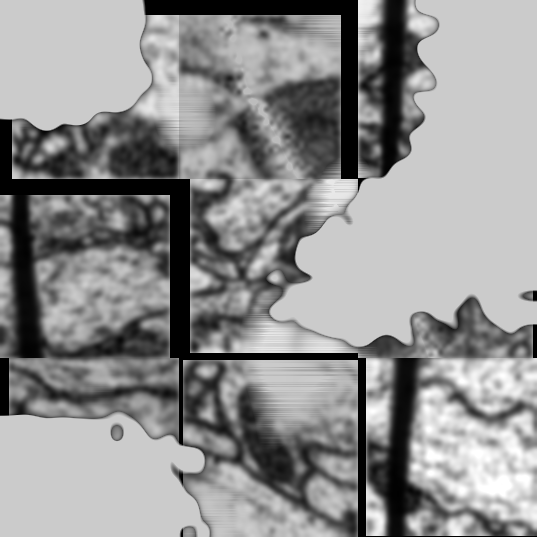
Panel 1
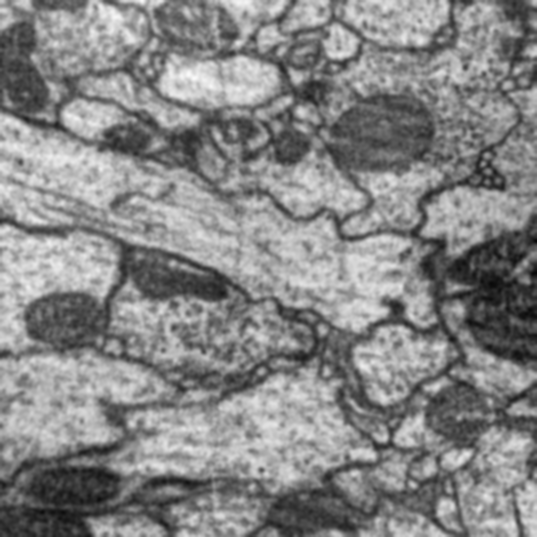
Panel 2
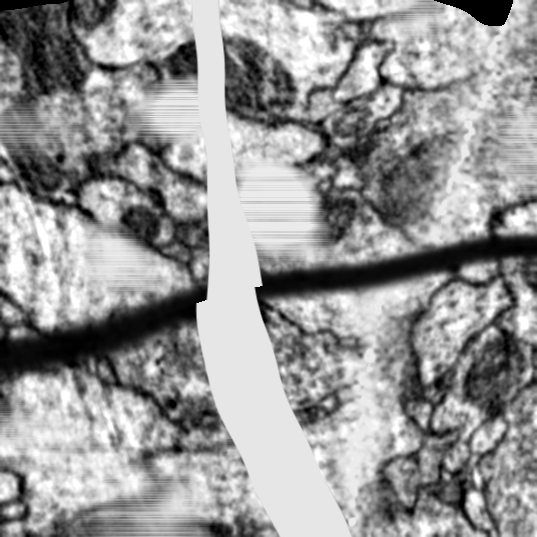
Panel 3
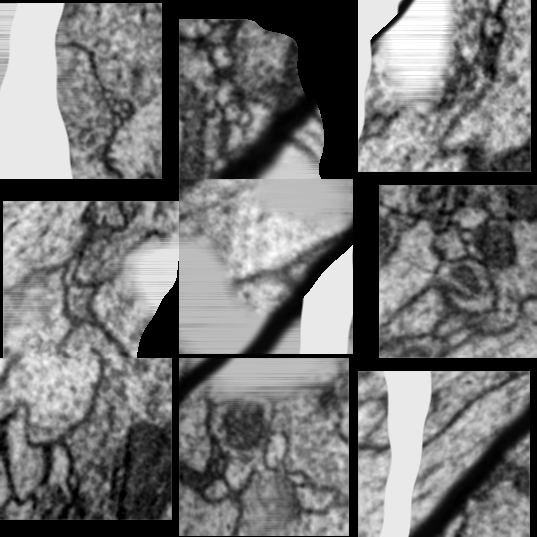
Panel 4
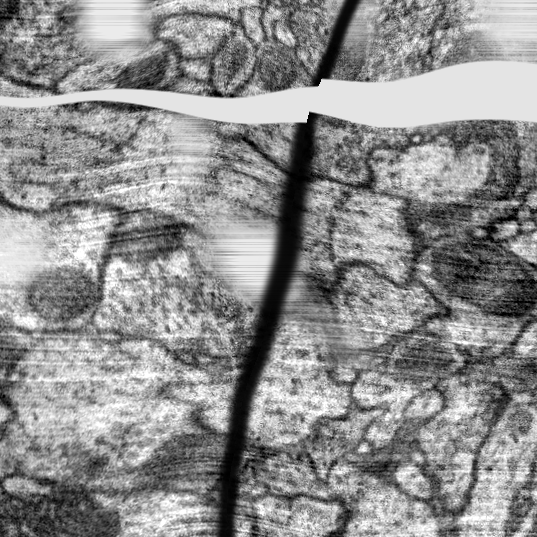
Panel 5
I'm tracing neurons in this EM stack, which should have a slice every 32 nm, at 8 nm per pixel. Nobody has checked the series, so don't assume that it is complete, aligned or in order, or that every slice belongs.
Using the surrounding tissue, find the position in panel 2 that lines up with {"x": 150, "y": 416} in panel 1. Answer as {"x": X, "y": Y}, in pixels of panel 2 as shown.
{"x": 88, "y": 254}

